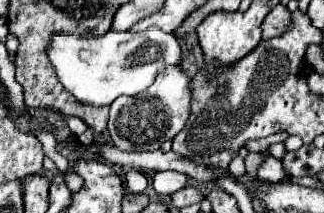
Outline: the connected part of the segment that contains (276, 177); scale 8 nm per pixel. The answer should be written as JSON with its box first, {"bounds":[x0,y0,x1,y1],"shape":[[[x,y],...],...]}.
{"bounds":[258,157,286,183],"shape":[[[276,157],[266,159],[266,161],[260,165],[260,169],[258,169],[258,179],[268,181],[268,183],[276,183],[276,181],[280,181],[282,177],[286,177],[286,173],[284,173],[284,169],[282,169],[280,159],[276,159]]]}

